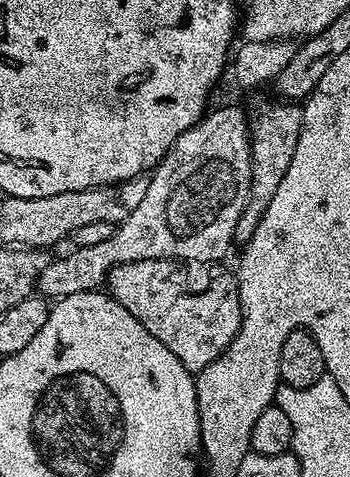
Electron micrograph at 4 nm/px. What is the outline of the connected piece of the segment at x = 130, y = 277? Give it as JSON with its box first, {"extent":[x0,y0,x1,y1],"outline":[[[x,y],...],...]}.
{"extent":[108,259,242,375],"outline":[[[144,259],[117,265],[108,278],[111,297],[138,320],[147,331],[192,375],[212,363],[232,343],[242,322],[242,308],[235,274],[218,263]]]}

